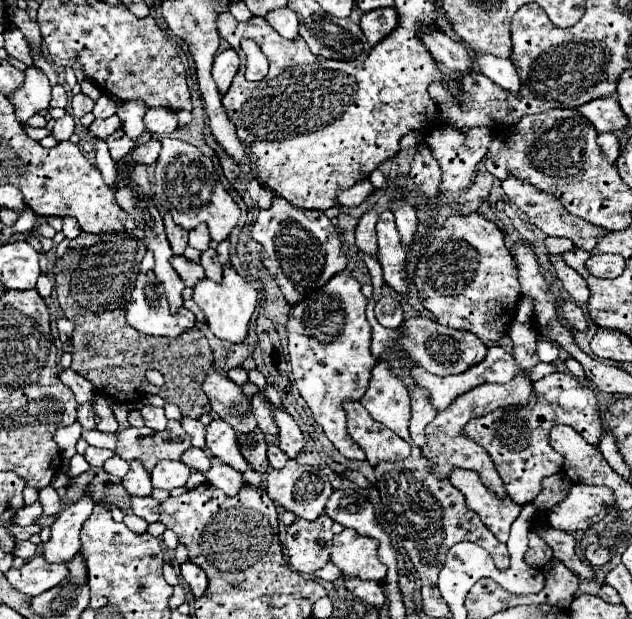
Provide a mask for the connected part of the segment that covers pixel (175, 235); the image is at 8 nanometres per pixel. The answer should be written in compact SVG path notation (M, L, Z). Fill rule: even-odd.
M165 215L163 217L165 221L165 231L167 231L167 239L171 243L171 249L175 255L183 255L185 247L189 245L189 239L187 239L187 231L183 231L181 227L177 227L171 219L171 215Z

